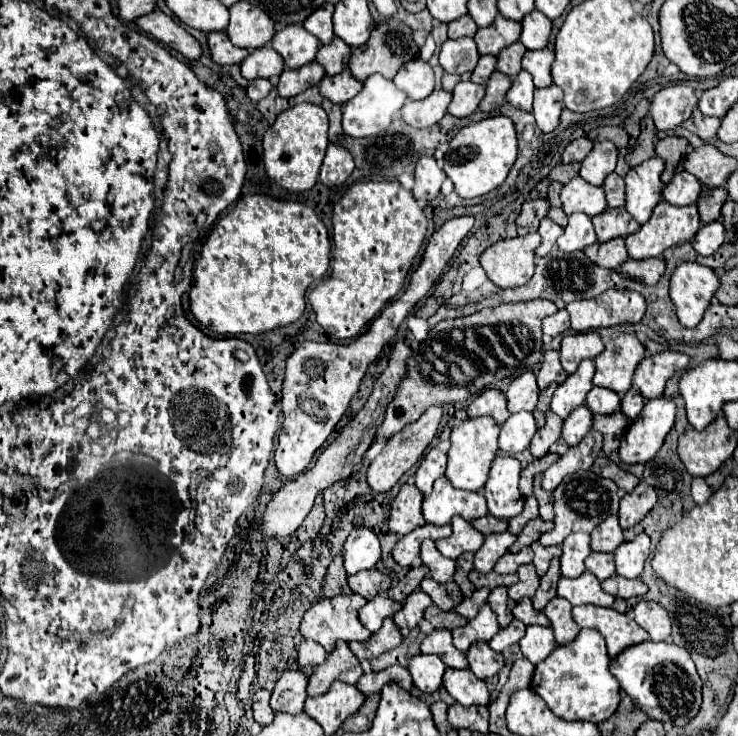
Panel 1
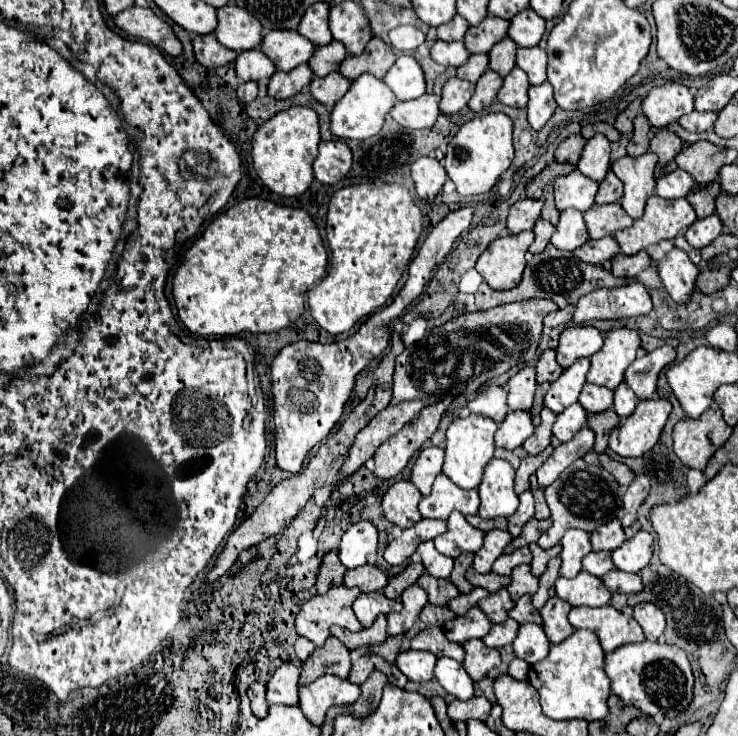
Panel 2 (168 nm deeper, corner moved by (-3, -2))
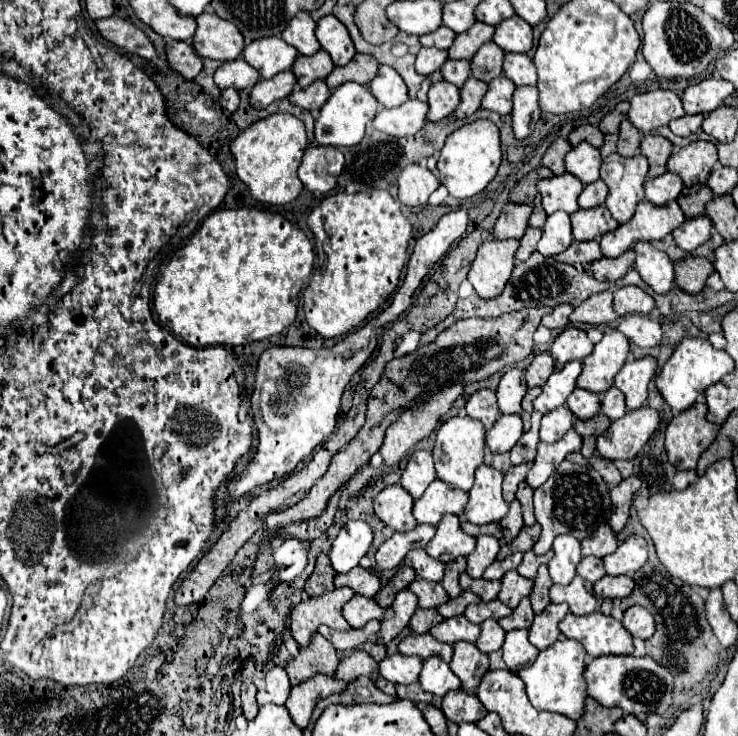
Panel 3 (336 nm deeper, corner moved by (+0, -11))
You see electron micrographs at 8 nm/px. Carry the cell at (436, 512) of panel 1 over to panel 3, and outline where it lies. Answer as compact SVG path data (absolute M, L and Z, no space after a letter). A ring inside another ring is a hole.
M436 478L426 488L422 498L418 498L414 502L414 518L418 522L436 526L446 512L452 512L452 514L460 516L464 506L466 506L466 502L468 502L468 494L466 492L462 492L458 488L452 488L446 482Z

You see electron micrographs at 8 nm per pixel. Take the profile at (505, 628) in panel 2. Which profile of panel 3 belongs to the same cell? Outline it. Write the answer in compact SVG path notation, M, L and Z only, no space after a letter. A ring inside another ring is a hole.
M484 620L482 622L482 632L476 640L476 646L484 652L484 654L490 654L490 652L496 652L502 648L504 644L504 630L498 626L496 620Z

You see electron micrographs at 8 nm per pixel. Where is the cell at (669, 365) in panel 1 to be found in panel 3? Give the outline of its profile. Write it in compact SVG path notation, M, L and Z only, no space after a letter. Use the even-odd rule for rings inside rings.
M652 356L626 362L620 372L614 376L614 386L622 390L626 398L626 408L636 410L648 398L648 382L656 372L656 360Z

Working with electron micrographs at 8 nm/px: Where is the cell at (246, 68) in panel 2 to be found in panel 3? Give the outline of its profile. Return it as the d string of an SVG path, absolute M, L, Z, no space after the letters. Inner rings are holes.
M236 58L232 62L224 62L216 72L214 72L214 82L220 90L224 88L252 88L258 82L258 72L246 64L244 58Z

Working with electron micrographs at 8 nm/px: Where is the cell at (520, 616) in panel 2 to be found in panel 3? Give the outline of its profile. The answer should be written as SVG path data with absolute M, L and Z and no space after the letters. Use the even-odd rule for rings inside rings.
M522 598L520 604L518 604L518 608L510 616L498 620L498 624L508 632L508 630L516 630L516 628L530 628L532 620L534 620L534 612L532 612L530 600Z

